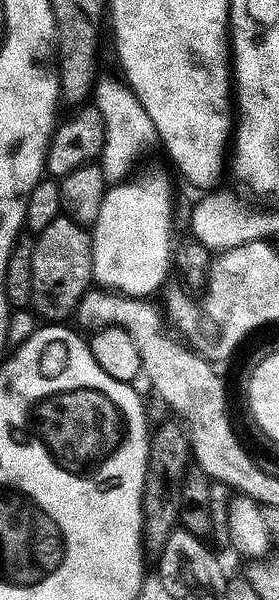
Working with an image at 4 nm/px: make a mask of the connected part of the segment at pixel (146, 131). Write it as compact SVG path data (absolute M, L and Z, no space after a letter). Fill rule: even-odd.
M102 77L97 83L93 93L93 106L102 116L106 126L106 138L103 152L99 159L102 173L109 186L124 183L137 158L151 146L158 145L160 141L153 120L146 113L144 106L124 81L120 79Z

